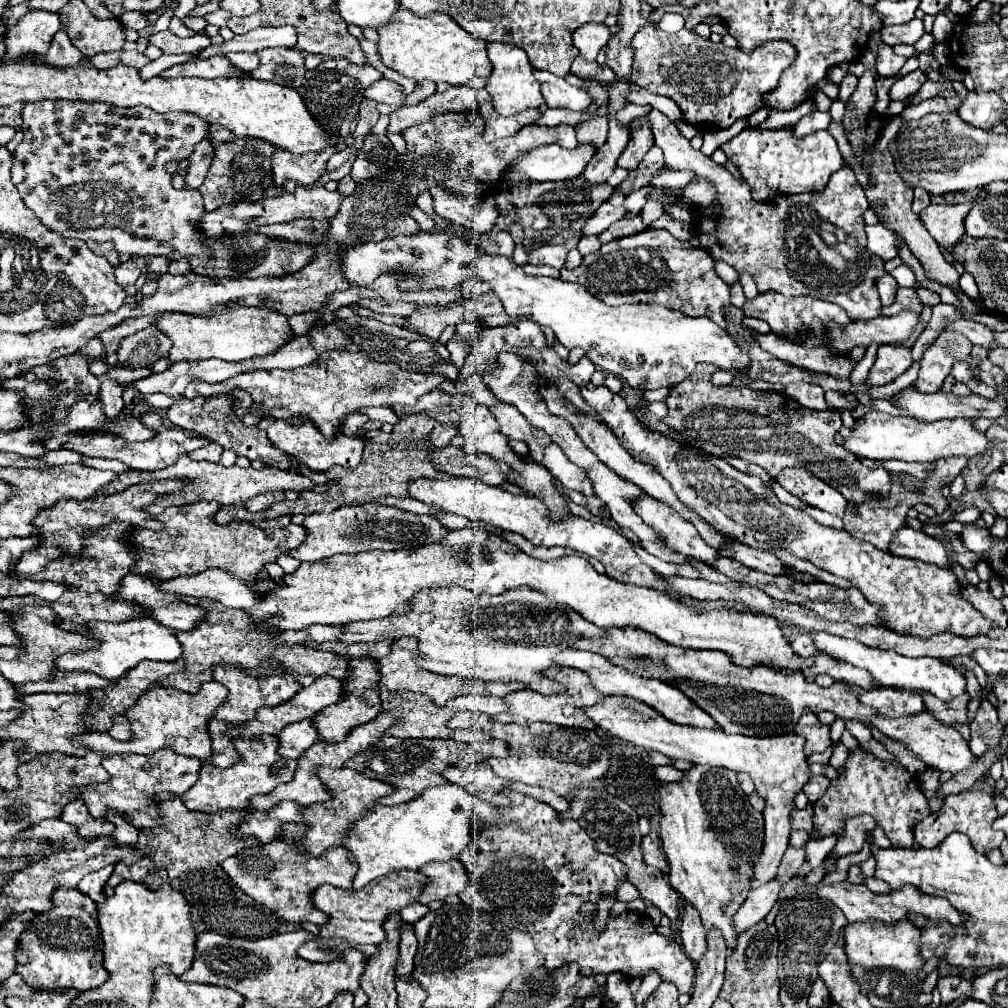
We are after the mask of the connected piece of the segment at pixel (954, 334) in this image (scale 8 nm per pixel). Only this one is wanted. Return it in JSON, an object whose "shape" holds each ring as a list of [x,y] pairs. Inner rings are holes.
{"shape":[[[944,331],[934,341],[934,345],[924,353],[920,375],[914,381],[916,389],[922,393],[936,393],[942,381],[950,375],[950,369],[956,361],[966,361],[972,343],[958,331]]]}

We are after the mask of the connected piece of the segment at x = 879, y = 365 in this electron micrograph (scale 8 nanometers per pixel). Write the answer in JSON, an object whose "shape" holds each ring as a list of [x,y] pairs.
{"shape":[[[880,345],[878,347],[878,359],[874,367],[870,369],[870,375],[866,379],[866,385],[886,385],[894,381],[898,375],[902,375],[910,365],[914,363],[910,349],[906,347],[894,347],[894,345]]]}

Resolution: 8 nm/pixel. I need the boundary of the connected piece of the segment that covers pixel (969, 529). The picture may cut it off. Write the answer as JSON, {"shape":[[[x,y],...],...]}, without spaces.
{"shape":[[[966,523],[964,531],[960,533],[960,539],[962,543],[972,551],[976,553],[978,557],[986,555],[990,551],[990,545],[992,545],[992,535],[988,529],[982,529],[978,527],[976,523]]]}

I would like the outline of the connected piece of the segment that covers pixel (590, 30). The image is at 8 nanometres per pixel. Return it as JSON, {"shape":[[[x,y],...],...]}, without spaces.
{"shape":[[[588,23],[588,25],[582,25],[574,31],[572,35],[574,39],[574,45],[576,49],[580,51],[580,55],[586,59],[586,61],[596,61],[600,49],[608,43],[610,39],[610,29],[606,25],[600,25],[600,23]]]}

